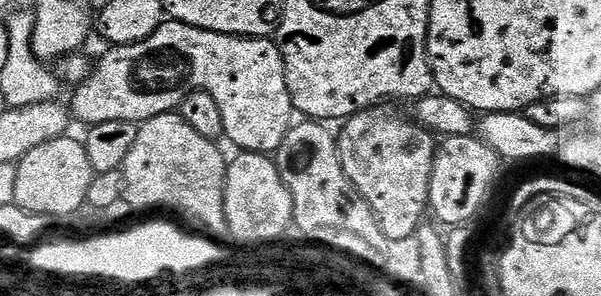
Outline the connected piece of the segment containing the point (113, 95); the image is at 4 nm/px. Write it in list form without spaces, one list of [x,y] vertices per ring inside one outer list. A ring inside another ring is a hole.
[[[175,21],[164,22],[158,30],[150,33],[150,37],[146,37],[146,41],[108,49],[100,64],[97,67],[95,64],[87,77],[75,84],[73,91],[76,92],[72,95],[70,111],[84,125],[102,121],[134,121],[141,124],[159,115],[175,112],[189,91],[208,91],[210,97],[218,101],[227,142],[232,142],[240,151],[253,151],[266,156],[271,156],[282,145],[294,116],[280,48],[271,38],[246,39],[242,35],[223,35]]]

